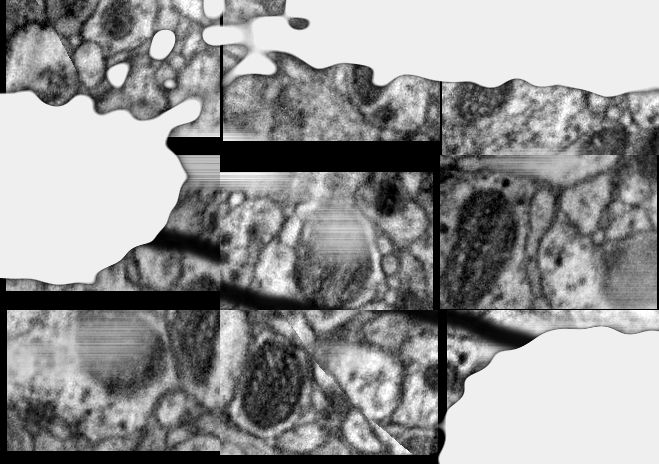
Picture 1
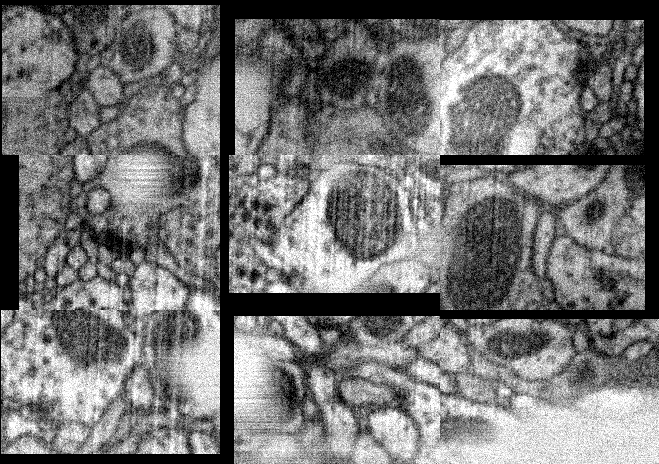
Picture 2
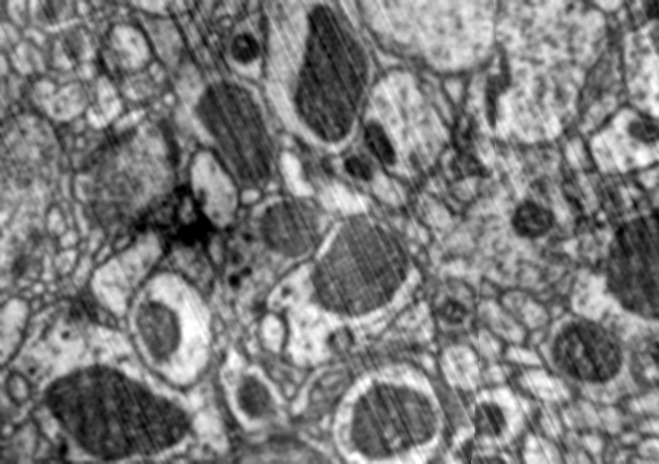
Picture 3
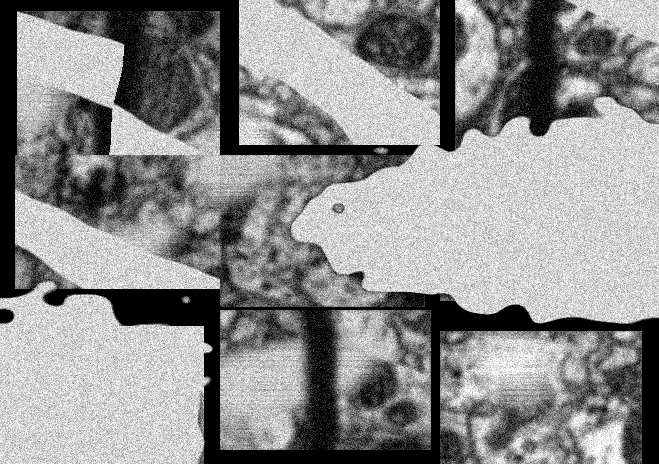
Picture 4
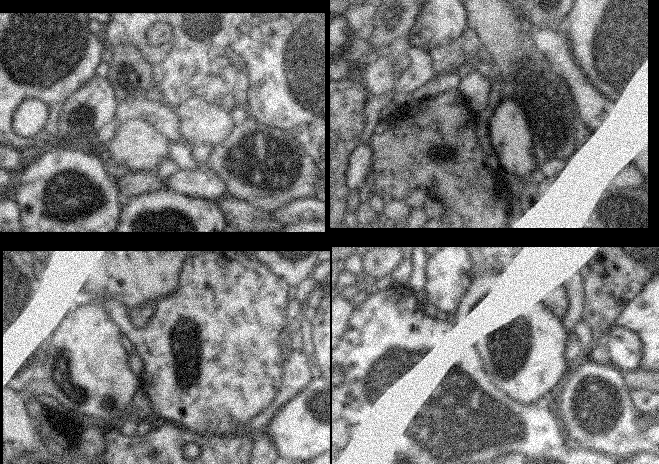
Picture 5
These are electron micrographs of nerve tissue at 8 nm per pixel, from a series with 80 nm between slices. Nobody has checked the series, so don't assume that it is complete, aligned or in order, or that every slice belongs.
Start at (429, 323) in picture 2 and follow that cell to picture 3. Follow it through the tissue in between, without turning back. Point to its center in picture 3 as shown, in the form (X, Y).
(488, 310)

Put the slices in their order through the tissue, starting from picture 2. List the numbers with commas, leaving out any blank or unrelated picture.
2, 1, 4, 5, 3

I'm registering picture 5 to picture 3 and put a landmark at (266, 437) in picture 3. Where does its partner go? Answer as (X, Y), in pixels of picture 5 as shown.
(604, 440)

